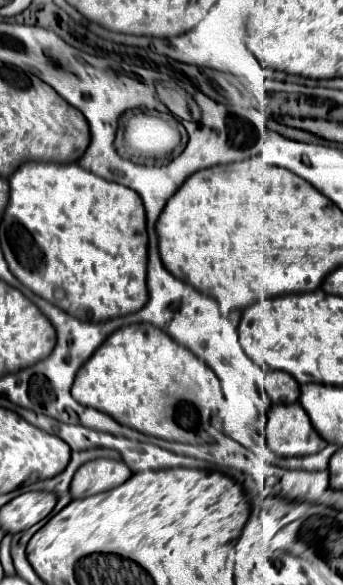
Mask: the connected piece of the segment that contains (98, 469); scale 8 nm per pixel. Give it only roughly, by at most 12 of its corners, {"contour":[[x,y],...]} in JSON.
{"contour":[[91,460],[71,482],[71,496],[107,492],[131,470],[119,460]]}

